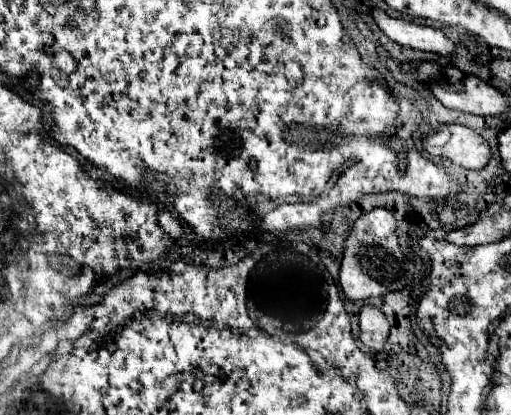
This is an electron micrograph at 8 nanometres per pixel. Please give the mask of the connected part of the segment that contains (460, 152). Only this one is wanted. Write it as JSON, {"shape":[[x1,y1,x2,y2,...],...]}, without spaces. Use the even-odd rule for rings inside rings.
{"shape":[[444,125,444,131,448,131,448,141,444,145,434,145,434,133,424,139,424,149,428,153,446,157,464,169,480,171,488,165,492,157,490,145,476,131,464,125]]}

